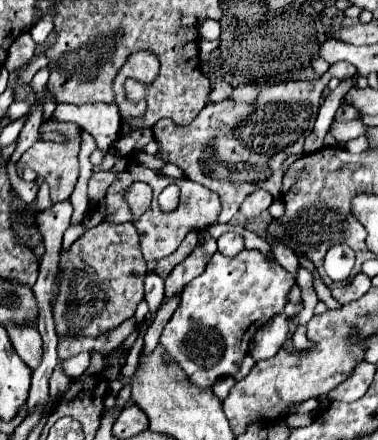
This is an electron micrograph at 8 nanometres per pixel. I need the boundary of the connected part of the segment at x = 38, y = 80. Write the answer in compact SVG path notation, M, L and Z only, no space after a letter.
M44 67L44 69L40 69L34 77L32 77L32 89L36 91L36 95L42 95L44 93L44 89L46 89L46 83L48 83L48 75L50 75L50 71L48 71L48 67Z

